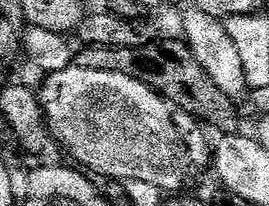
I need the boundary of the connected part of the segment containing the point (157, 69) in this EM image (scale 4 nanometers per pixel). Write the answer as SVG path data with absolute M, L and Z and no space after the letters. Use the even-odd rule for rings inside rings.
M168 40L165 44L147 44L141 48L84 46L75 53L74 64L82 70L106 70L110 74L126 74L126 78L134 78L150 86L173 109L181 108L185 117L199 120L209 129L217 128L220 134L235 133L240 124L240 116L236 113L237 101L222 94L220 87L211 80L210 74L202 70L202 65L198 63L198 58L194 58L187 43L177 40Z

